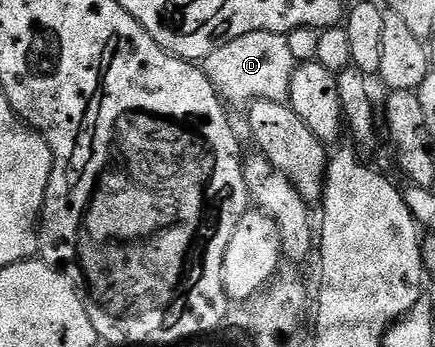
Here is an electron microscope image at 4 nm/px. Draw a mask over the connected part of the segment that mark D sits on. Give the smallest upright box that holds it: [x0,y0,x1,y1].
[202,32,298,108]

